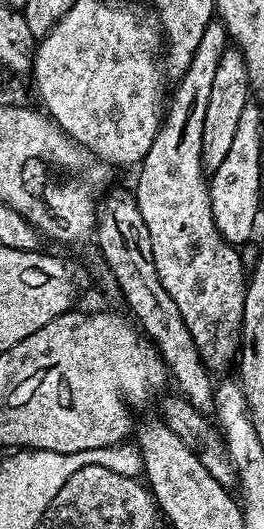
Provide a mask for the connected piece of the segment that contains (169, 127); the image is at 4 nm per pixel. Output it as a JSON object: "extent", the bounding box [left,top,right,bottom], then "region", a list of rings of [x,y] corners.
{"extent":[136,20,248,372],"region":[[[217,20],[210,22],[208,28],[204,28],[204,37],[200,39],[200,48],[196,48],[196,56],[192,56],[192,64],[188,64],[188,72],[177,79],[174,99],[171,102],[169,99],[156,140],[152,140],[152,148],[148,148],[137,171],[138,190],[136,189],[140,216],[144,216],[144,224],[148,224],[148,236],[152,240],[152,260],[156,260],[160,284],[164,284],[168,296],[176,300],[176,308],[180,308],[180,316],[184,316],[184,324],[188,324],[188,332],[192,332],[192,340],[196,340],[202,359],[214,372],[228,365],[233,358],[235,361],[239,357],[248,281],[241,253],[231,243],[224,241],[216,228],[216,220],[212,220],[208,174],[202,168],[200,152],[200,142],[204,140],[204,111],[208,109],[208,92],[212,92],[216,64],[220,64],[220,56],[227,48],[224,24]]]}

